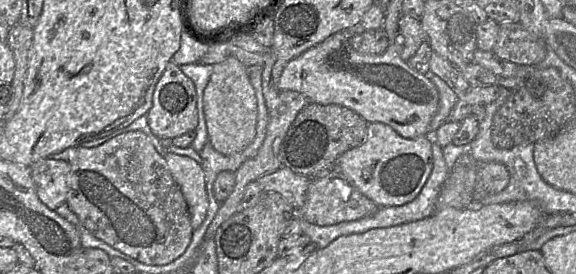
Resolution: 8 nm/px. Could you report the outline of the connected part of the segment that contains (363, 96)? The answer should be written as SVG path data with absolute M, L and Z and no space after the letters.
M361 24L334 33L321 43L290 60L284 67L279 79L280 91L296 91L303 94L311 103L321 105L340 105L360 115L368 123L380 122L389 125L404 138L417 138L429 135L429 126L439 102L438 90L428 75L412 69L396 51L396 42L389 44L382 54L363 54L354 50L349 39L352 35L365 32Z

